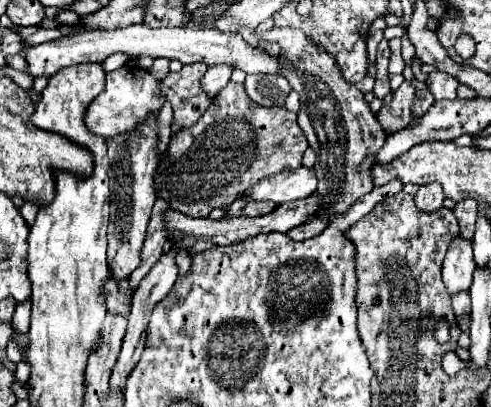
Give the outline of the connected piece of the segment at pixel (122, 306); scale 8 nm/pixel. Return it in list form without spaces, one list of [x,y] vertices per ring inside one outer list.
[[[110,275],[110,279],[106,279],[106,309],[110,313],[118,313],[118,315],[128,315],[130,311],[130,299],[128,299],[128,281],[118,283],[118,279],[114,279]]]

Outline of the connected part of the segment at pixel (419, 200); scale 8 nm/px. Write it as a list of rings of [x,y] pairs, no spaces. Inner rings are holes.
[[[426,183],[416,193],[416,207],[426,213],[438,211],[442,207],[442,201],[444,201],[444,193],[442,187],[438,187],[438,183]]]

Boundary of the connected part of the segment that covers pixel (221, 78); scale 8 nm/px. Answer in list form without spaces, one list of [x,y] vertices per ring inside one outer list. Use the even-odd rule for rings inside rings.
[[[226,65],[208,67],[208,71],[206,71],[204,79],[202,79],[202,89],[206,91],[206,95],[210,95],[212,101],[216,99],[218,91],[228,85],[230,75],[232,75],[232,67],[226,67]]]

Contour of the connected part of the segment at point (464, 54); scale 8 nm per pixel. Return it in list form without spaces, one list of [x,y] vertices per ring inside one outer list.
[[[461,35],[455,43],[456,52],[463,58],[468,59],[474,55],[475,43],[470,35]]]

